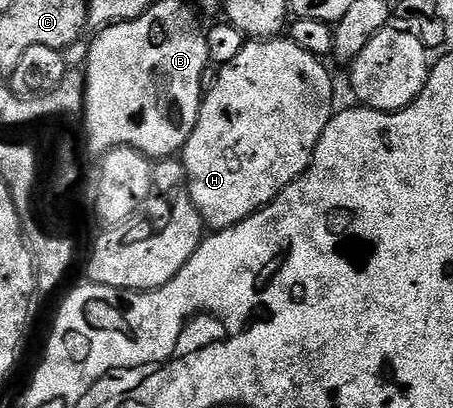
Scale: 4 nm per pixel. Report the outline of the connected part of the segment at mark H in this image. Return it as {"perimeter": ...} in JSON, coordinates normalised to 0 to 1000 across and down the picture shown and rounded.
{"perimeter":[[[605,93],[600,98],[552,96],[510,142],[506,157],[486,169],[479,199],[470,208],[459,208],[444,248],[444,267],[430,299],[430,319],[413,338],[404,370],[397,375],[395,392],[406,404],[408,439],[415,444],[419,480],[426,500],[439,515],[444,542],[453,547],[455,561],[486,564],[508,559],[528,544],[536,544],[547,529],[558,529],[574,510],[585,510],[614,480],[625,463],[642,446],[651,446],[664,424],[678,417],[678,407],[691,392],[691,370],[713,328],[713,319],[726,304],[726,294],[740,279],[735,265],[735,196],[726,189],[726,176],[717,169],[720,150],[706,137],[678,132],[669,113],[651,113],[651,103],[636,93]]]}

